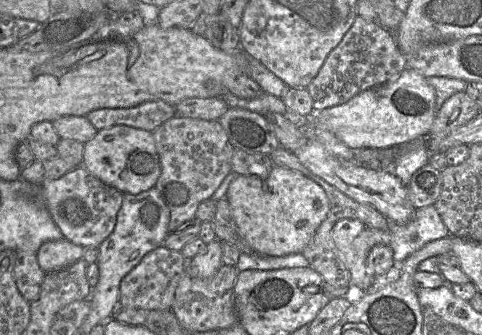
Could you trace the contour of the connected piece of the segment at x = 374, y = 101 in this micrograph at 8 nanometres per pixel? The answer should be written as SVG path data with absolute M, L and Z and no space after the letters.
M406 67L393 80L364 90L348 102L330 108L314 110L309 114L314 127L331 131L340 141L352 149L400 148L415 139L426 138L437 113L436 94L426 77Z

